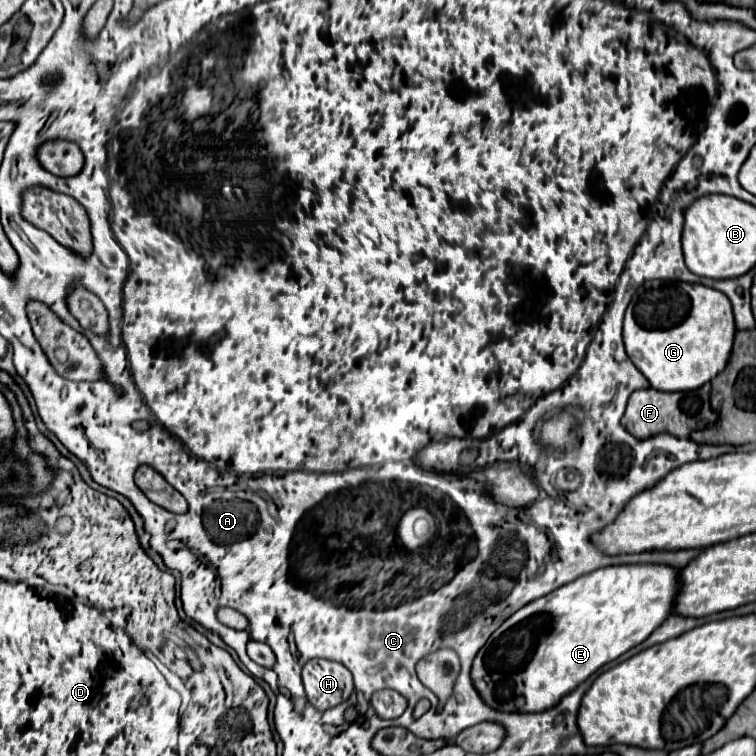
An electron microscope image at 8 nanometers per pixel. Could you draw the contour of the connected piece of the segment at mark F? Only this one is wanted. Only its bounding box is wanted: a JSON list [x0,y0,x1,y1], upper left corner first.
[621,384,717,438]

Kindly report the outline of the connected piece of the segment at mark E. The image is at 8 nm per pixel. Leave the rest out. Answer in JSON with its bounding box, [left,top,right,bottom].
[471,564,681,712]

